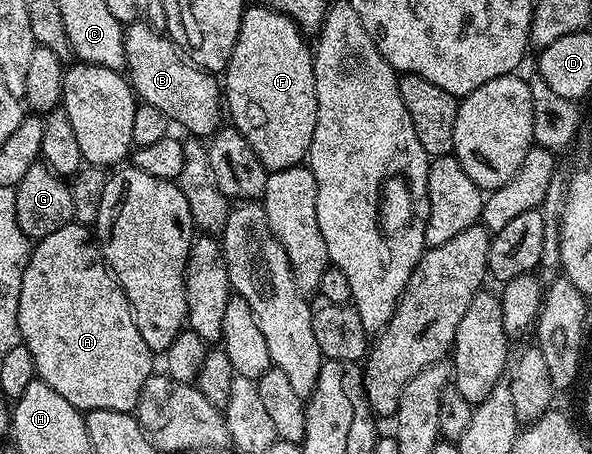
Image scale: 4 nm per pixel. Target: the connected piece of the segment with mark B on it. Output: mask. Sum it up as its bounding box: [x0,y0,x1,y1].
[125,18,224,137]

